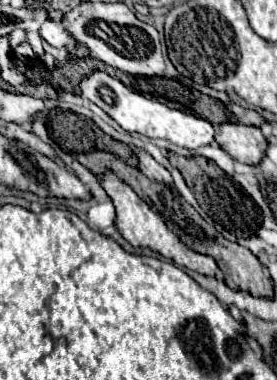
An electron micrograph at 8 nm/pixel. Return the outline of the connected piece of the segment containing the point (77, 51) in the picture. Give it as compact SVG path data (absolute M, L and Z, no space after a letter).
M50 19L48 23L44 23L44 27L40 29L40 35L42 35L42 39L46 39L52 47L66 49L70 57L88 57L88 55L90 55L84 47L76 45L70 35L66 35L64 27L60 27L60 21L52 21L52 19Z

